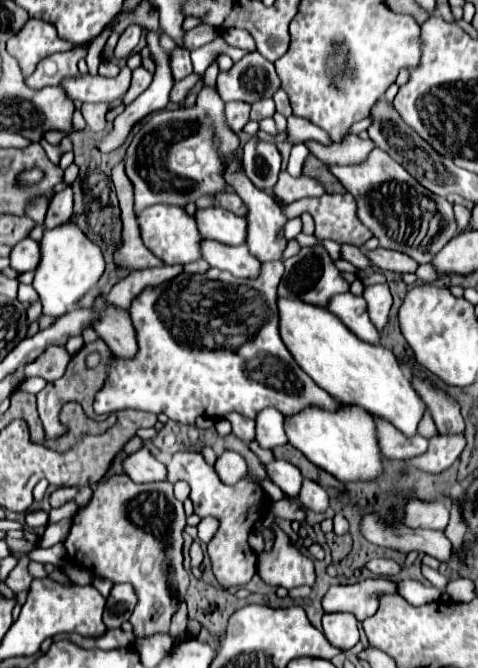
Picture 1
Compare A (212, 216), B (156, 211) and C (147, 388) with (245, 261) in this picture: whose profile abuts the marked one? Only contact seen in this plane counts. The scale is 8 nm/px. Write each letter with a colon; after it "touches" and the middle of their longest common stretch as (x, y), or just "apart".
A: touches (223, 242)
B: touches (199, 248)
C: touches (235, 275)

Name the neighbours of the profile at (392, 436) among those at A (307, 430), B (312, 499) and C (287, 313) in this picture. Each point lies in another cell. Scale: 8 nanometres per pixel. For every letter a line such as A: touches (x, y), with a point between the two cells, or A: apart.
A: touches (376, 437)
B: apart
C: touches (395, 427)

